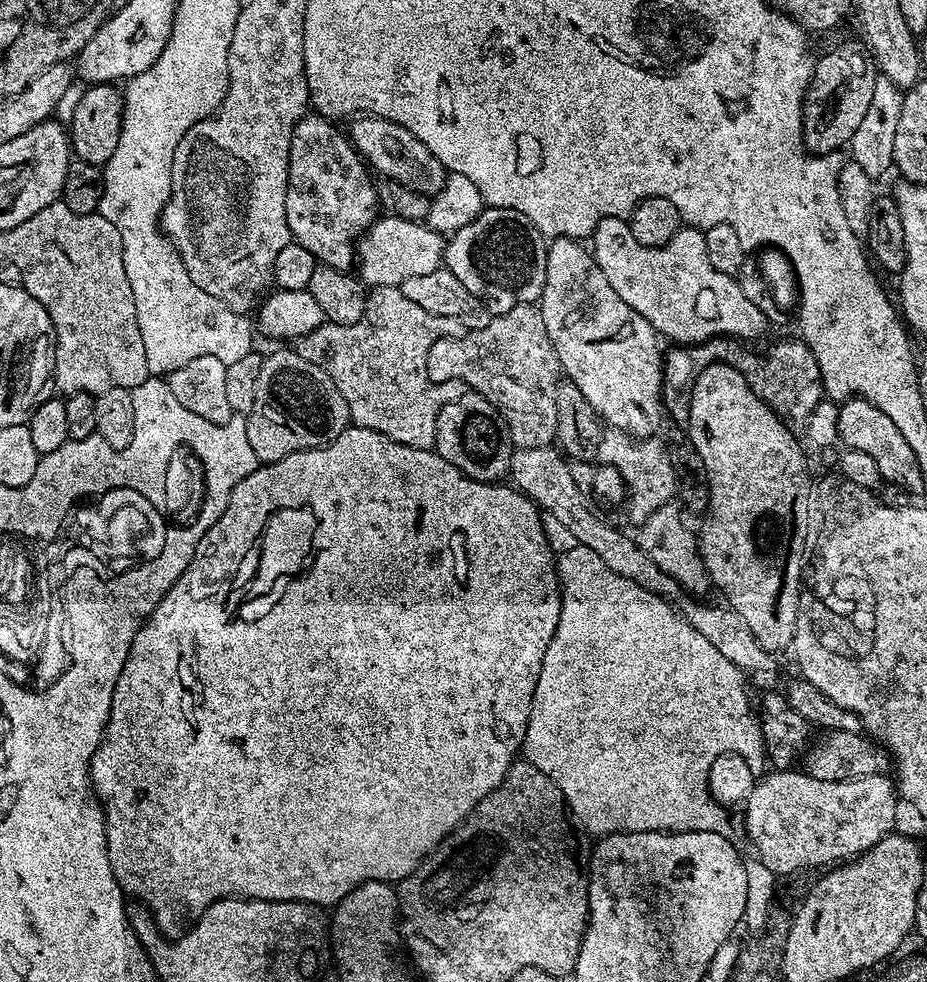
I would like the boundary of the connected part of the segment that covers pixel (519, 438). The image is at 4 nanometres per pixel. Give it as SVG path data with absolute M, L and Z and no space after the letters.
M535 303L519 304L514 306L514 310L493 315L491 319L489 324L484 324L473 332L472 329L465 331L463 336L438 338L438 342L430 346L430 354L426 354L428 382L441 384L447 380L463 381L471 391L486 396L504 415L516 448L549 447L556 440L558 430L556 387L562 379L562 369L554 350L554 342L550 342L550 334L546 334L546 322L542 322L542 314Z

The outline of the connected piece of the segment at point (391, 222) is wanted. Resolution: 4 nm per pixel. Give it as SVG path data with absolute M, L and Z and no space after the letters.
M395 214L381 215L368 230L362 244L364 266L361 279L368 286L398 286L406 282L406 278L434 274L434 270L441 268L446 260L444 240L445 237L428 227L427 223L404 220Z

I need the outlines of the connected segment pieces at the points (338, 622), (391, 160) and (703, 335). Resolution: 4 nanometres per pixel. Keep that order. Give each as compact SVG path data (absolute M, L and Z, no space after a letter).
M355 426L347 428L337 440L324 448L295 452L273 464L257 466L246 478L242 478L242 482L238 482L238 486L234 486L226 510L198 542L194 558L190 558L190 566L186 566L178 582L174 582L174 586L170 586L168 593L160 599L138 634L134 634L134 642L114 686L108 723L90 759L90 784L92 780L98 795L112 796L108 804L108 816L106 812L106 833L108 858L114 878L125 897L132 899L133 896L148 907L149 914L156 919L155 927L160 936L169 941L184 936L201 914L219 900L301 900L317 906L335 906L345 900L359 884L368 884L371 880L404 880L432 849L440 845L442 838L468 816L476 803L500 784L524 747L528 719L532 713L534 686L538 682L538 674L542 674L542 658L546 658L546 646L550 646L550 638L554 638L560 617L560 580L556 577L554 552L552 556L544 524L540 521L541 509L515 487L504 486L500 482L483 484L480 480L472 480L432 448L411 448L387 440L374 430Z
M373 114L361 116L364 117L352 124L350 139L373 173L381 172L386 179L393 180L393 185L420 192L429 198L444 189L444 183L448 180L444 165L409 128Z
M601 216L590 237L590 251L602 274L606 274L606 282L614 286L614 294L618 294L626 306L642 314L642 318L646 318L646 322L650 322L652 329L665 341L676 340L672 342L680 346L693 346L711 336L752 340L770 328L766 314L762 314L762 310L758 310L758 306L754 306L754 302L742 294L739 279L722 274L722 270L714 270L714 266L710 266L710 258L706 258L706 238L699 228L681 227L680 232L666 242L666 246L647 248L638 242L638 238L634 238L627 219Z

